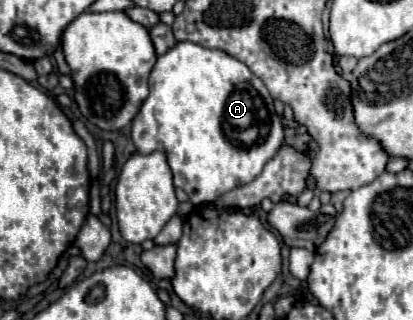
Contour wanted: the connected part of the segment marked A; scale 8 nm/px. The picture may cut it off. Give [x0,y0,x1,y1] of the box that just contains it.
[132,43,284,205]

